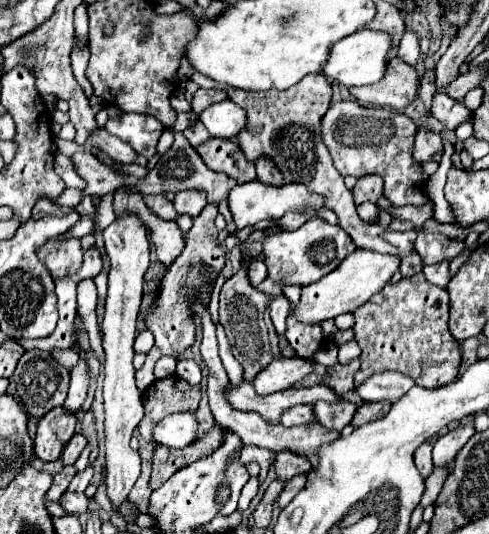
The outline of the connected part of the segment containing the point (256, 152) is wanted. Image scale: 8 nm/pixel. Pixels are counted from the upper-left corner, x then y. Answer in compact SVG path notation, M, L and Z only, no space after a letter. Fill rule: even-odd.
M195 73L193 81L197 81L201 87L215 87L227 91L229 99L243 107L247 111L247 125L237 135L237 143L241 145L241 151L245 153L247 161L257 161L259 157L267 157L275 163L275 167L283 173L287 183L303 183L309 193L323 195L325 207L331 209L337 219L339 227L347 231L347 235L353 239L357 247L367 247L379 253L389 253L401 259L399 271L403 277L411 277L423 270L424 264L421 257L414 249L413 241L417 237L417 231L383 231L381 225L369 225L355 213L355 203L351 191L345 187L341 173L335 169L333 159L329 155L329 149L325 147L321 139L321 117L331 105L331 85L325 75L307 75L297 85L289 89L269 89L269 91L241 91L233 89L225 83L217 83L205 75Z

